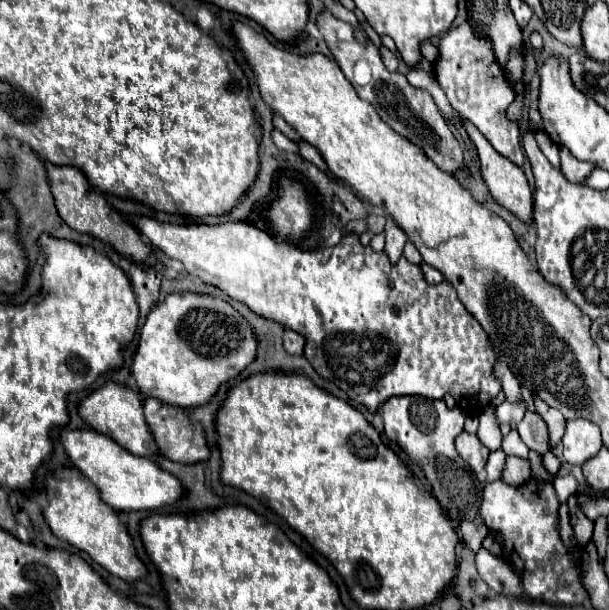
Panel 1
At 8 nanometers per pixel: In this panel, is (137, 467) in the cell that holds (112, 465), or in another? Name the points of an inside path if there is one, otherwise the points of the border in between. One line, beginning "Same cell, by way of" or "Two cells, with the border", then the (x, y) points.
Same cell, by way of (125, 463)

